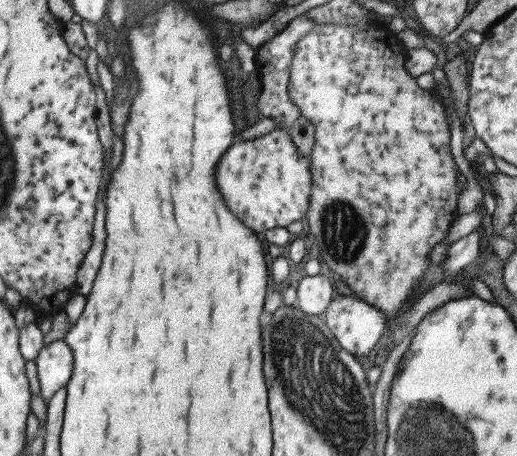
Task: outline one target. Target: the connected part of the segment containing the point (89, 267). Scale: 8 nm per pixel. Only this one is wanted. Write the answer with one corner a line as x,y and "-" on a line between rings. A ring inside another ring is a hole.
111,156
109,158
102,158
100,170
101,184
98,186
96,191
96,200
94,205
94,220
92,221
92,242
90,248
84,254
84,258
78,270
76,270
76,285
77,293
83,297
87,297
92,288
92,283
96,278
96,273
100,268
102,259
102,253
104,251
104,240
106,238
104,221
105,221
105,204
104,204
104,193
106,184
105,182
110,179
112,169
110,168

